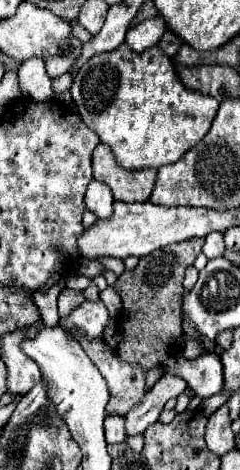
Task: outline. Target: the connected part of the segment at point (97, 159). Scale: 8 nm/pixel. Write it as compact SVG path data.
M98 145L92 153L92 169L94 179L104 181L110 189L116 201L148 201L152 193L152 185L156 181L156 169L142 169L142 171L128 171L120 169L120 165L114 163L114 153L108 149L108 145Z

